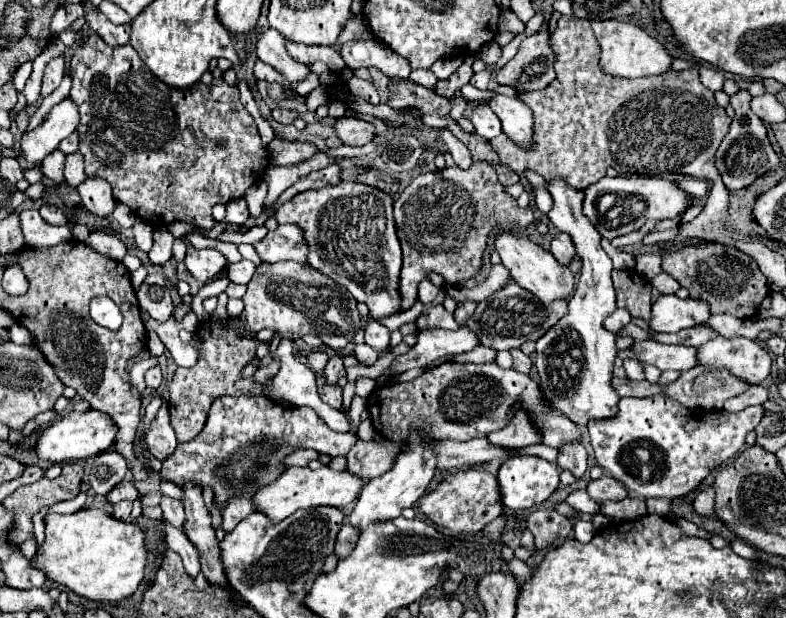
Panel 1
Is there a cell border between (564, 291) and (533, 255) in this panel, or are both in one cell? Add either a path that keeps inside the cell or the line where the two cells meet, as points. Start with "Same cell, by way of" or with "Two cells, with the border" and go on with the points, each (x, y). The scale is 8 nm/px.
Same cell, by way of (555, 283)

